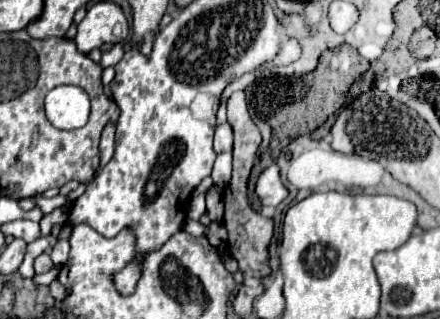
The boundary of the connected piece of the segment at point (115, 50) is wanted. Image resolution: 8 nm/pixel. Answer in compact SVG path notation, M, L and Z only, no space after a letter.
M117 43L117 45L113 45L109 51L105 51L105 53L103 53L103 57L101 57L99 65L101 65L101 67L117 65L117 63L121 61L121 57L123 57L123 47Z

